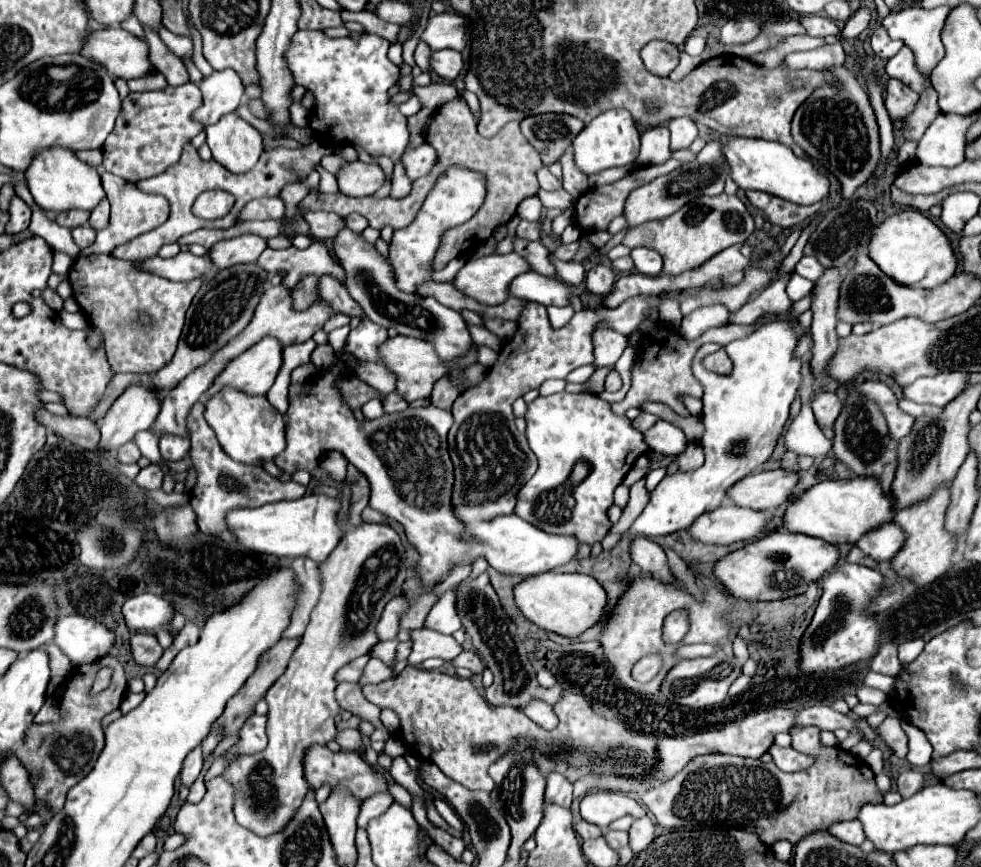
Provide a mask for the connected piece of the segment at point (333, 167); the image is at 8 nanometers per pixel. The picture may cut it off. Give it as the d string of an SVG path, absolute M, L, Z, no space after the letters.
M326 154L324 158L322 158L322 168L324 170L328 170L330 174L338 174L338 170L342 168L346 164L346 160L340 156L340 154Z

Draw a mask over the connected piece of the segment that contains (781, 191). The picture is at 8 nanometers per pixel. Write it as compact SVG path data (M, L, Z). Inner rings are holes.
M730 136L722 146L722 154L730 164L730 176L742 190L762 190L794 204L816 204L830 192L830 182L810 160L798 158L788 146L746 136Z

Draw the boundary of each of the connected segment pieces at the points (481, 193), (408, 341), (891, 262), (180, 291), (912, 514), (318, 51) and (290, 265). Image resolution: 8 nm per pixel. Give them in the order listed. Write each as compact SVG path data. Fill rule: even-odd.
M454 166L452 172L446 172L434 186L434 190L426 196L426 200L418 212L414 222L402 230L394 230L390 242L390 262L396 268L398 288L404 292L416 292L416 288L432 278L434 272L434 256L440 248L442 236L446 230L468 222L474 212L482 206L486 196L484 176L470 172L468 168Z
M398 334L394 338L388 338L380 346L380 354L382 354L386 366L392 372L396 372L396 376L398 376L398 394L410 402L414 402L418 398L428 398L434 382L450 370L450 364L446 364L444 360L438 360L438 354L434 352L432 344L428 344L426 340L412 338L412 336Z
M904 210L878 224L870 238L868 254L886 276L904 286L936 288L950 280L958 268L948 236L918 210Z
M92 254L74 262L68 272L74 288L74 300L88 320L104 332L104 346L112 370L154 374L166 366L174 352L184 326L186 310L202 286L202 280L172 282L152 272L136 268L136 262L120 260L110 254ZM148 312L154 318L150 328L138 326L138 314Z
M950 486L936 488L926 500L920 500L918 504L912 504L910 508L896 512L894 522L900 528L904 528L908 538L906 538L904 548L894 556L892 564L894 564L894 570L898 570L904 578L916 582L918 586L924 586L924 584L936 580L952 566L952 558L956 554L956 548L958 548L962 536L954 536L954 534L946 532L946 528L944 528L948 504L950 504Z
M300 30L292 36L290 48L286 50L286 62L294 82L314 92L316 104L312 108L310 128L314 130L316 138L322 138L326 142L336 142L336 144L346 142L346 144L362 146L370 156L390 156L394 162L402 156L402 152L408 146L410 134L408 134L406 116L400 114L398 106L390 104L388 88L396 84L400 76L400 68L394 62L390 62L388 48L390 42L376 34L366 34L360 40L352 40L346 37L328 38L324 36L324 32Z
M316 240L306 250L298 250L298 248L272 250L272 248L266 248L256 264L270 274L276 270L286 270L288 276L286 276L284 284L288 288L294 288L298 284L298 280L302 276L308 276L308 274L314 274L314 276L330 274L330 276L338 278L340 282L344 282L342 266L330 256L324 242L316 242Z

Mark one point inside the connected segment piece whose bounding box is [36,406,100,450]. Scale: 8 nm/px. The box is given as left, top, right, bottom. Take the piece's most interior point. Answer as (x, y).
(81, 431)

